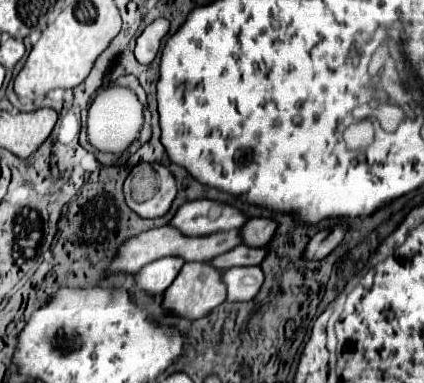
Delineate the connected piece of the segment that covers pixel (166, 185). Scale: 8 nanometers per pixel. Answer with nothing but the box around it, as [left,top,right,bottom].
[126,162,176,218]

